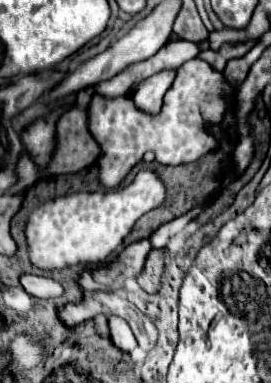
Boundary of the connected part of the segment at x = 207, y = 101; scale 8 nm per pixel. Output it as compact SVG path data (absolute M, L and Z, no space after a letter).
M194 58L178 68L176 80L164 96L162 112L158 116L146 116L134 108L130 96L106 100L94 94L90 104L88 128L102 148L100 156L100 182L108 188L116 188L126 172L142 160L146 150L154 150L160 164L178 166L198 160L208 150L216 148L216 140L206 132L206 122L218 124L226 110L224 94L230 92L230 84L220 72L216 72L208 62Z

